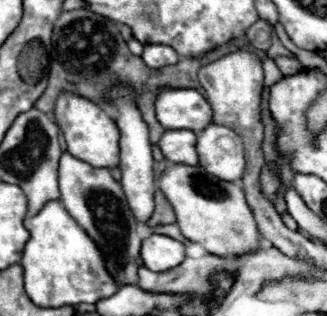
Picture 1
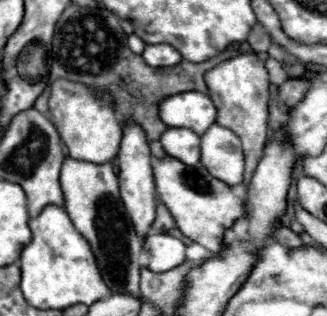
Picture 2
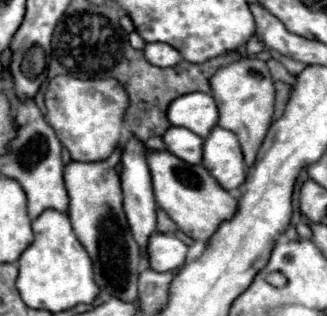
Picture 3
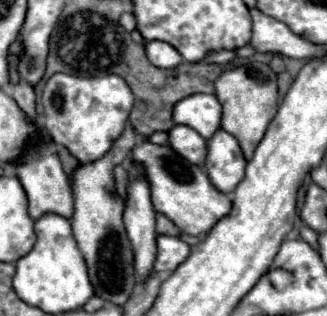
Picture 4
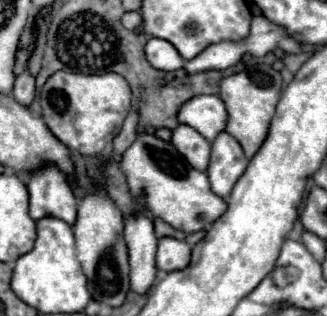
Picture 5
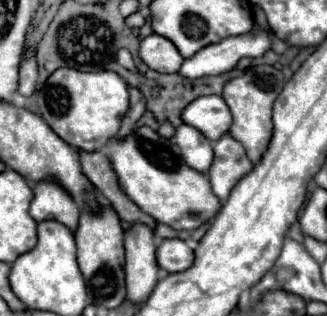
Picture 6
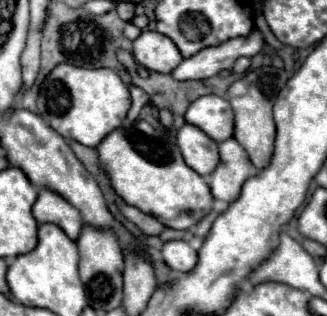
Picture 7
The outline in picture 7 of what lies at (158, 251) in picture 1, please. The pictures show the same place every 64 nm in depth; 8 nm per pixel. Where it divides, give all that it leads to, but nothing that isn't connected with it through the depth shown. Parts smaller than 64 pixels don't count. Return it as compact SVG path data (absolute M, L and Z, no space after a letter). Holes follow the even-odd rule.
M184 240L166 242L160 256L174 272L182 272L182 274L190 272L198 262L198 252Z

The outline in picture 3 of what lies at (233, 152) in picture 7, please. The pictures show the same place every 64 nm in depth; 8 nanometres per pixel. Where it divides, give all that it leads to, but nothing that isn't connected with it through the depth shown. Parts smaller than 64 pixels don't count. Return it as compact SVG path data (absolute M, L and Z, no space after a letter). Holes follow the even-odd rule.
M216 126L204 140L202 164L224 190L234 190L244 182L246 164L238 138L220 126Z

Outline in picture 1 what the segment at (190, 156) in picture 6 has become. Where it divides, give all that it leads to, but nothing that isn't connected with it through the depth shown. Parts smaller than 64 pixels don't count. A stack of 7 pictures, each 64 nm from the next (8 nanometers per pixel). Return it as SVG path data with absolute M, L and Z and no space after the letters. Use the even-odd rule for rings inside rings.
M166 130L158 146L170 162L198 164L196 134L192 130Z

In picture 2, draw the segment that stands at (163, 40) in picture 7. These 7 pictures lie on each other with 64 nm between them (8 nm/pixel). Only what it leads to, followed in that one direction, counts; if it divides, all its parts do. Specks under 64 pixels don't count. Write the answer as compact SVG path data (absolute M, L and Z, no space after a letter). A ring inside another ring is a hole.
M148 44L142 52L144 60L148 66L160 68L160 66L176 66L182 56L180 52L176 52L176 48L172 48L170 44Z

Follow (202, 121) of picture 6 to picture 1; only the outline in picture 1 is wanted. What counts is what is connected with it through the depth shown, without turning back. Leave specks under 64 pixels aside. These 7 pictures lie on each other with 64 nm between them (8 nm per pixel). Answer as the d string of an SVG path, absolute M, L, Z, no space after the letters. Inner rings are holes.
M162 88L156 98L156 118L168 130L188 128L198 134L212 122L212 108L196 90Z

